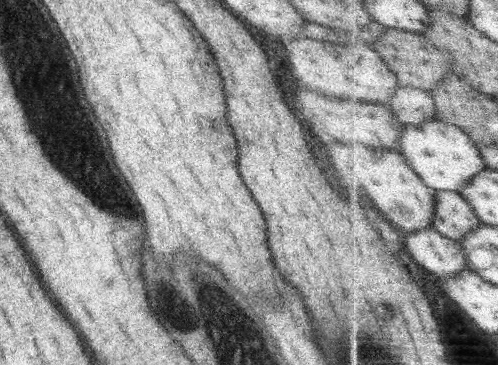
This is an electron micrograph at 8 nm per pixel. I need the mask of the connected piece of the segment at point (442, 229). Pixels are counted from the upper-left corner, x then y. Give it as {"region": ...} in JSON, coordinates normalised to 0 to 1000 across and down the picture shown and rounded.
{"region":[[[878,523],[869,627],[898,652],[926,663],[966,614],[956,578],[922,523]]]}

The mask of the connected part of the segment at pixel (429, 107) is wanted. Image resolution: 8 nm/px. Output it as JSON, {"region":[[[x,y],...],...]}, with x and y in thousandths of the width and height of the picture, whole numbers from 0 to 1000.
{"region":[[[801,241],[789,252],[785,290],[805,323],[805,337],[849,340],[878,329],[873,271],[859,247],[835,241]]]}

